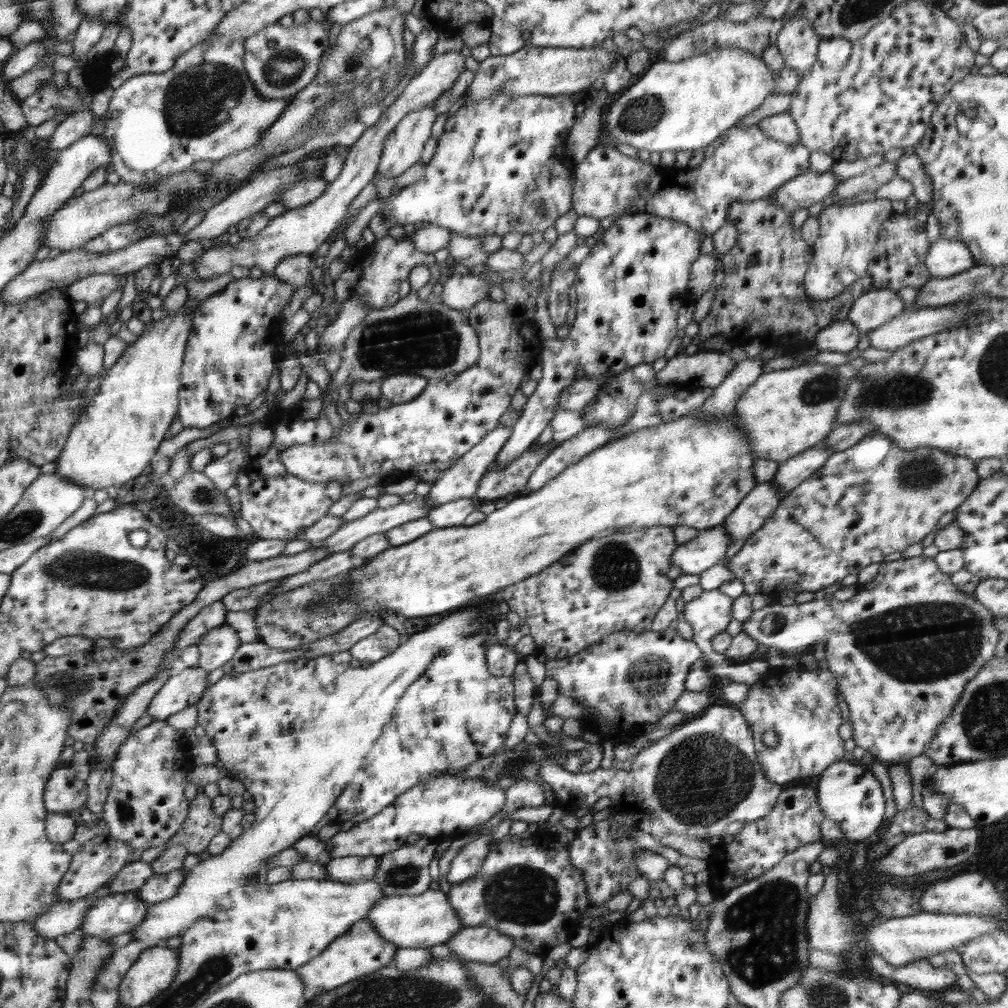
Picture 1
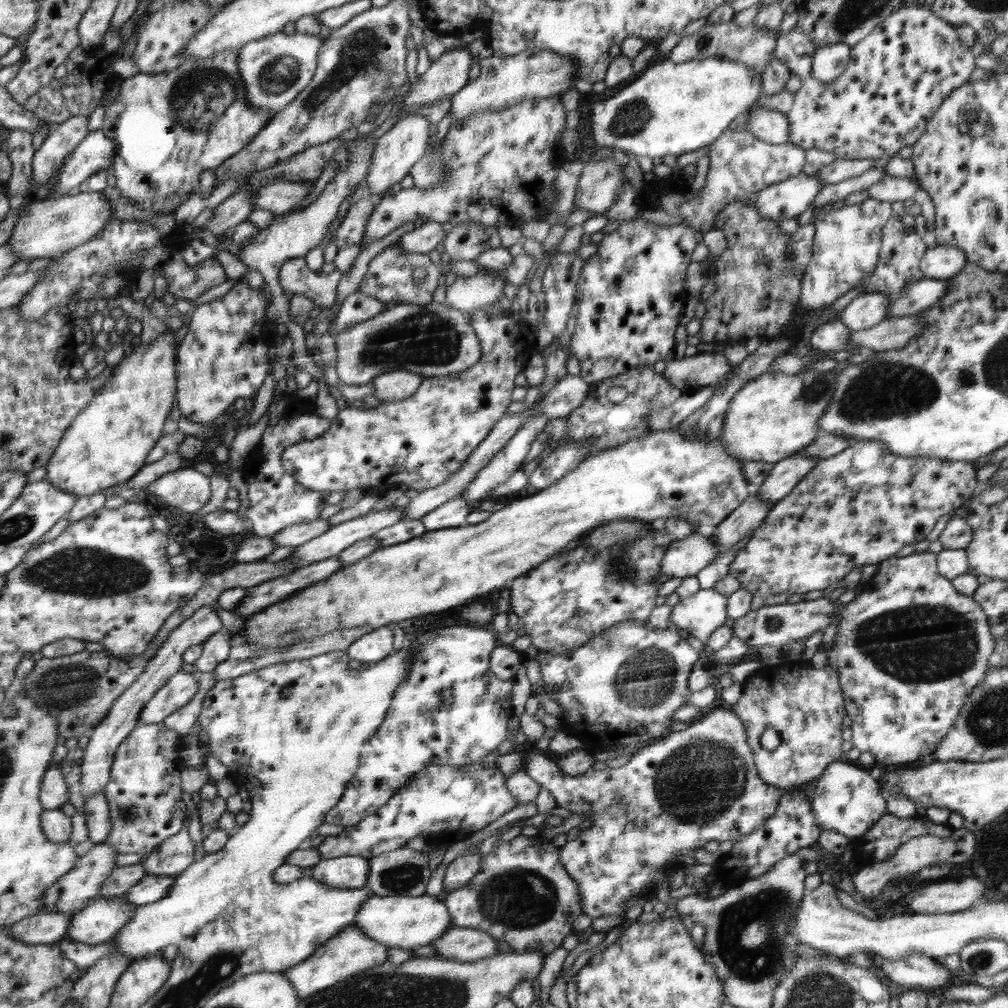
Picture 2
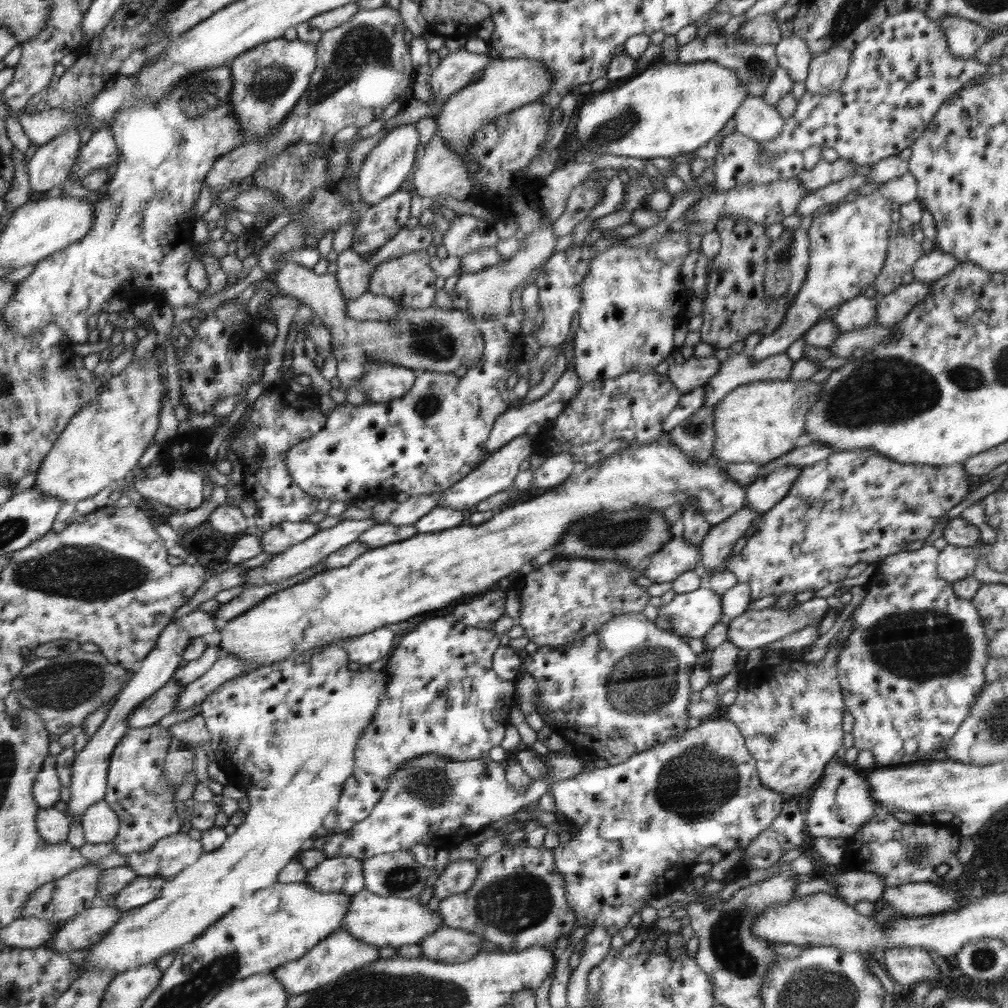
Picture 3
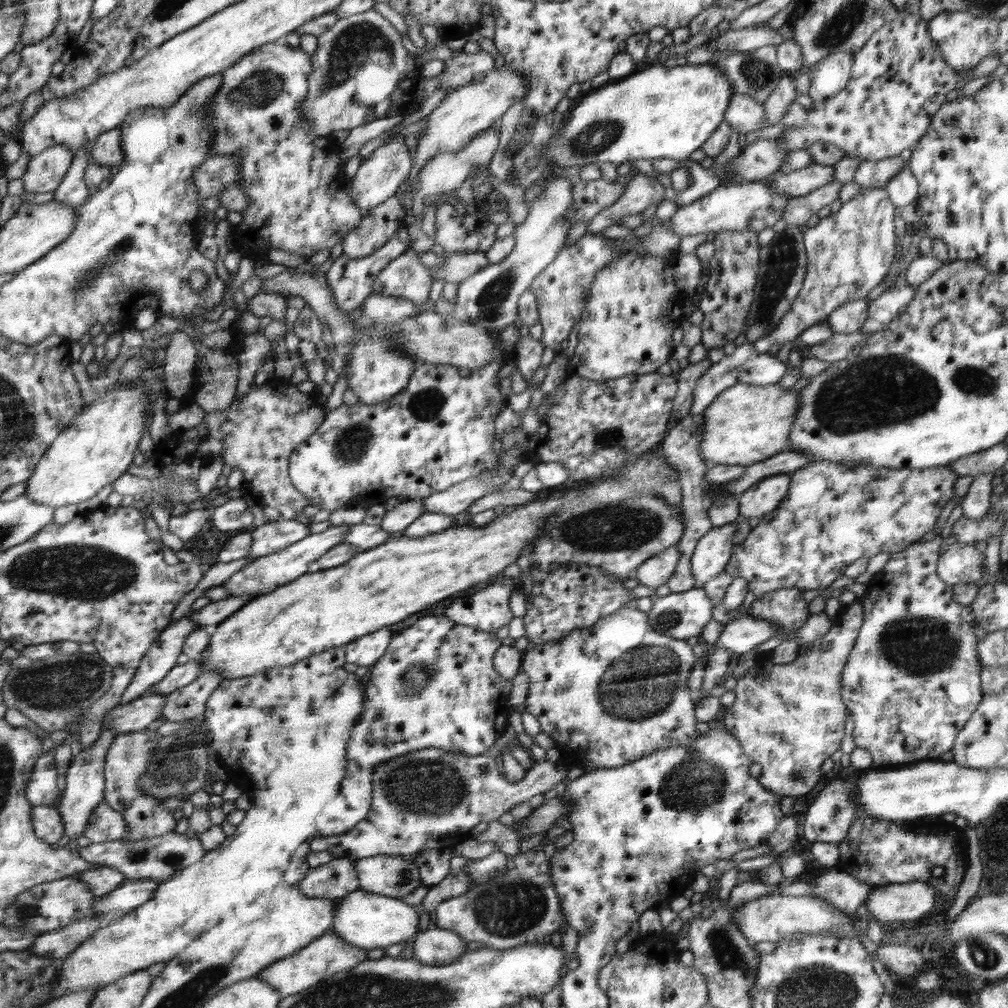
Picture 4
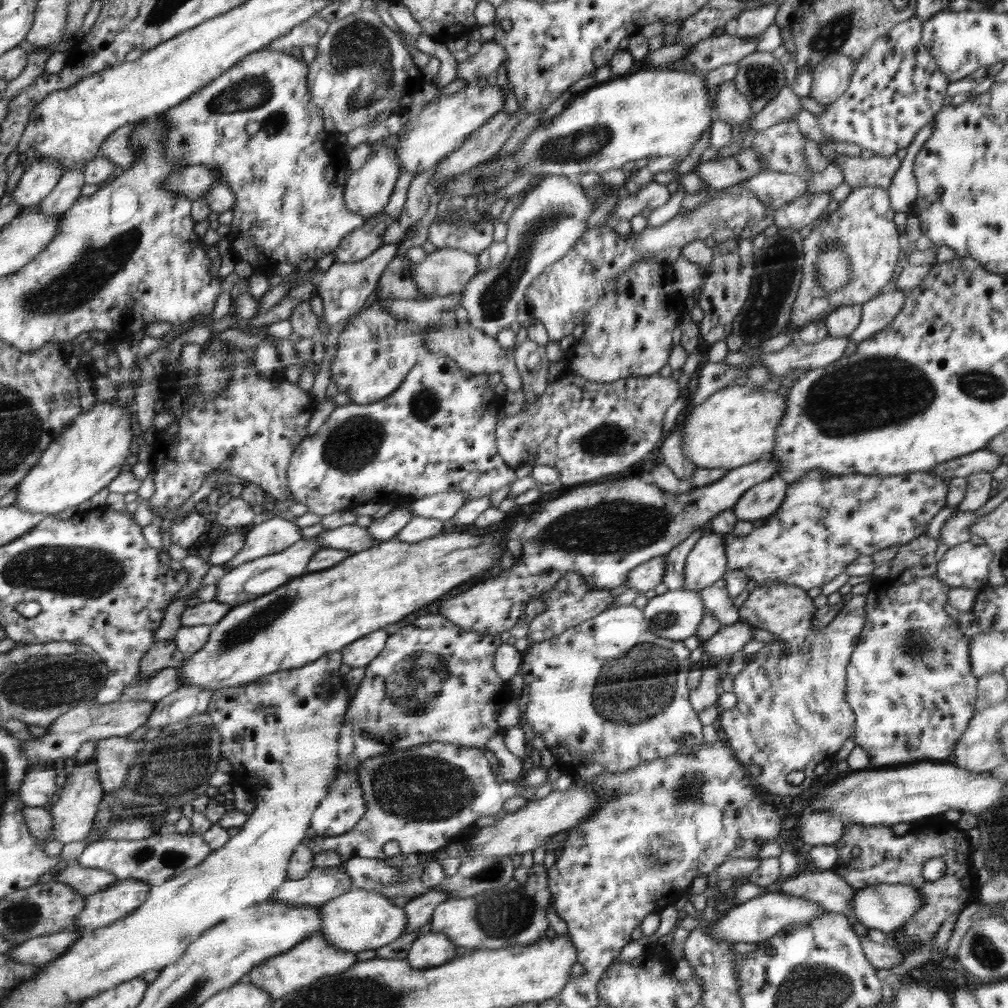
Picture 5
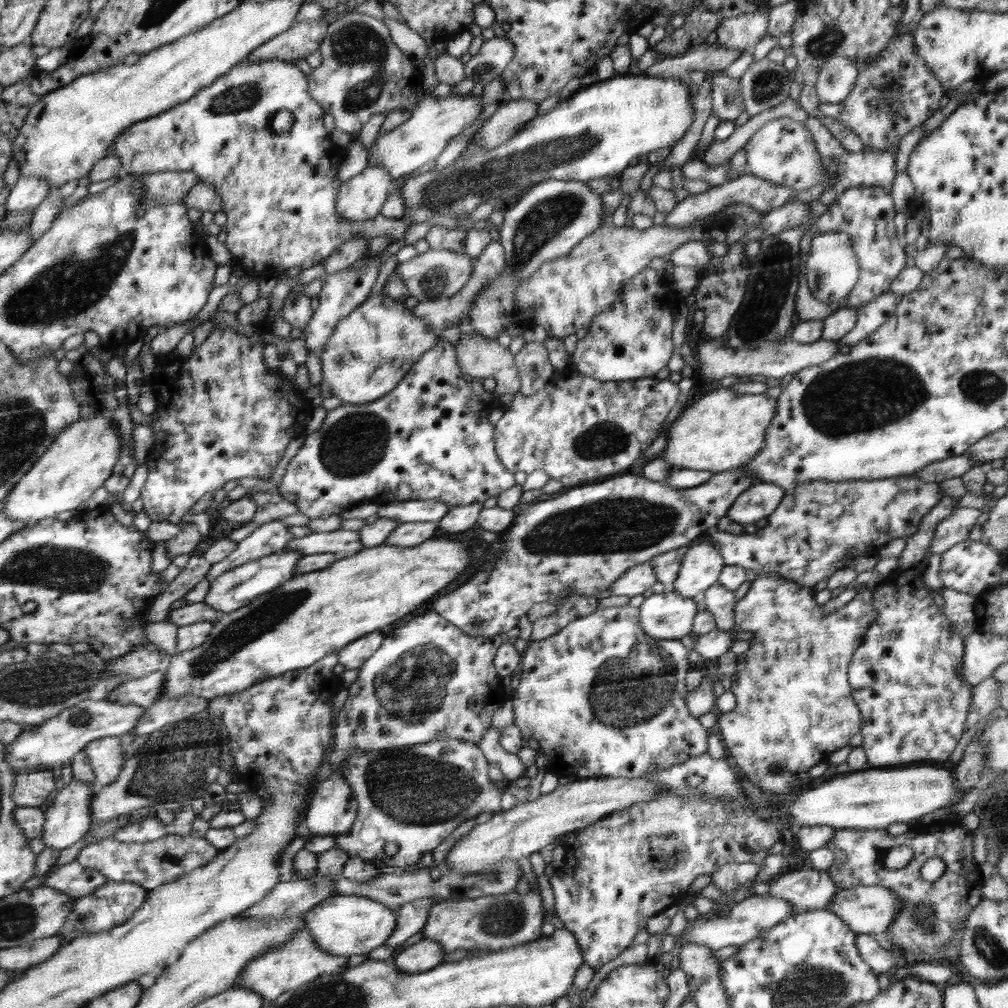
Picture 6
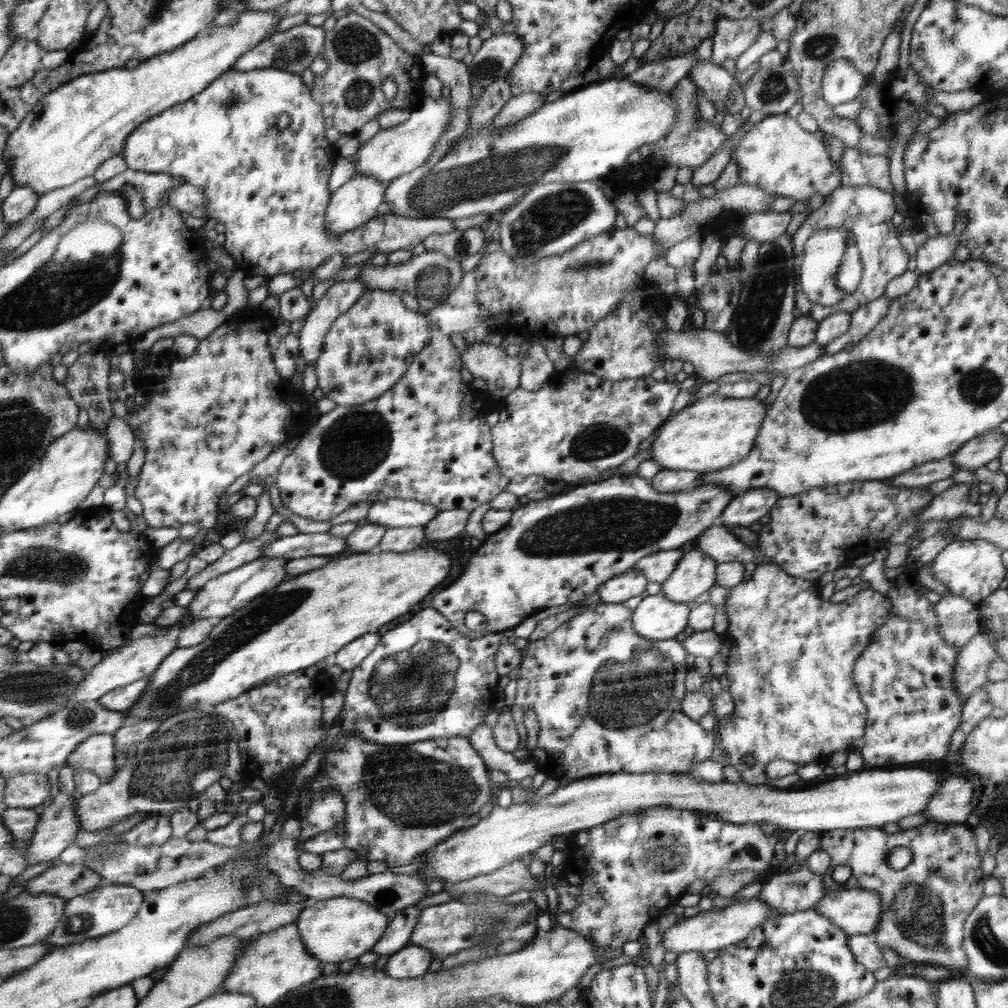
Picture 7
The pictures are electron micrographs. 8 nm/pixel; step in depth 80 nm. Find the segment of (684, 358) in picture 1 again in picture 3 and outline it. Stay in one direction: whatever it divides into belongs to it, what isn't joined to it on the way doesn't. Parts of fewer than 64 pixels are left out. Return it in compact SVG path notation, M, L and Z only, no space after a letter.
M716 357L686 359L684 364L672 364L668 368L668 378L682 395L703 387L716 372L720 370L722 363Z

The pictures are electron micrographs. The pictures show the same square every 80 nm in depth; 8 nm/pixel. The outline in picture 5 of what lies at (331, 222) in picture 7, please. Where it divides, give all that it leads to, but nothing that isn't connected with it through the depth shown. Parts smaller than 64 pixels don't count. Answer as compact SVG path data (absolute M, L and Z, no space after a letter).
M387 140L383 143L383 147L373 153L361 170L356 170L347 176L343 190L347 208L367 218L382 211L388 204L394 184L402 171L403 164L399 164L398 148L395 148L390 140Z

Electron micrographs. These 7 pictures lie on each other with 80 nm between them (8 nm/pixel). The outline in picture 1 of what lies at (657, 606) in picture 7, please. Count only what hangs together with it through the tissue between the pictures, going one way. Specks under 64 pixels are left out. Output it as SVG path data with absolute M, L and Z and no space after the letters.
M718 589L703 590L698 598L687 602L684 612L678 617L678 620L692 626L693 641L711 670L716 666L724 666L727 661L722 653L712 648L712 639L724 631L732 620L732 604L733 598Z

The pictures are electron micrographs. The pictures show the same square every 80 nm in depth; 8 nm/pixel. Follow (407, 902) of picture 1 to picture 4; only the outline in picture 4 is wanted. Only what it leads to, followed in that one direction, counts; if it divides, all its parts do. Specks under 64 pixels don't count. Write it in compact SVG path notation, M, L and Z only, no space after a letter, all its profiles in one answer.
M360 889L337 899L334 926L330 932L337 934L352 947L374 949L414 940L418 934L418 913L416 907L396 897L372 893Z

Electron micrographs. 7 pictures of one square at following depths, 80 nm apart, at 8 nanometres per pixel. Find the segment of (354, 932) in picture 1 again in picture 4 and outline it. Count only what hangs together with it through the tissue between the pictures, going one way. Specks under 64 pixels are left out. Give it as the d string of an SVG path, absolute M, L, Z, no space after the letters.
M328 932L319 936L317 940L312 940L312 944L300 952L296 952L295 955L277 960L270 967L263 968L258 973L257 978L261 978L264 982L271 984L280 993L280 996L286 998L306 991L310 987L314 987L316 983L320 983L332 975L350 971L351 968L358 966L366 959L368 959L368 950L356 946L352 947L352 944L346 943L344 938Z

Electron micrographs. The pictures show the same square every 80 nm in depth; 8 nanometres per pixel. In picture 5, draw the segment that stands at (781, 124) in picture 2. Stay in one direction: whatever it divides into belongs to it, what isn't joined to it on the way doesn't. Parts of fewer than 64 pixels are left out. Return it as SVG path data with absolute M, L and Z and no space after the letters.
M734 80L723 81L715 91L716 119L724 120L730 125L752 120L750 103L736 88Z

